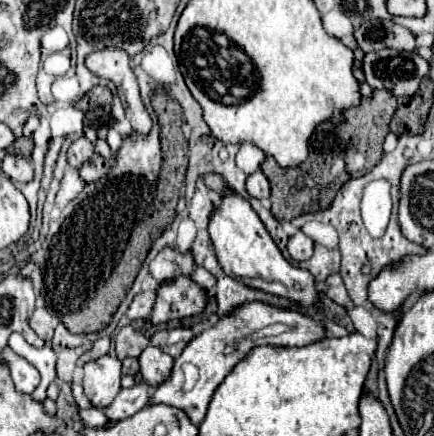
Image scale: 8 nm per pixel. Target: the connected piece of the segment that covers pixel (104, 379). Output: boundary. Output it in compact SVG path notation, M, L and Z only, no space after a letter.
M100 356L84 364L84 394L96 408L112 404L120 392L120 360L112 356Z

